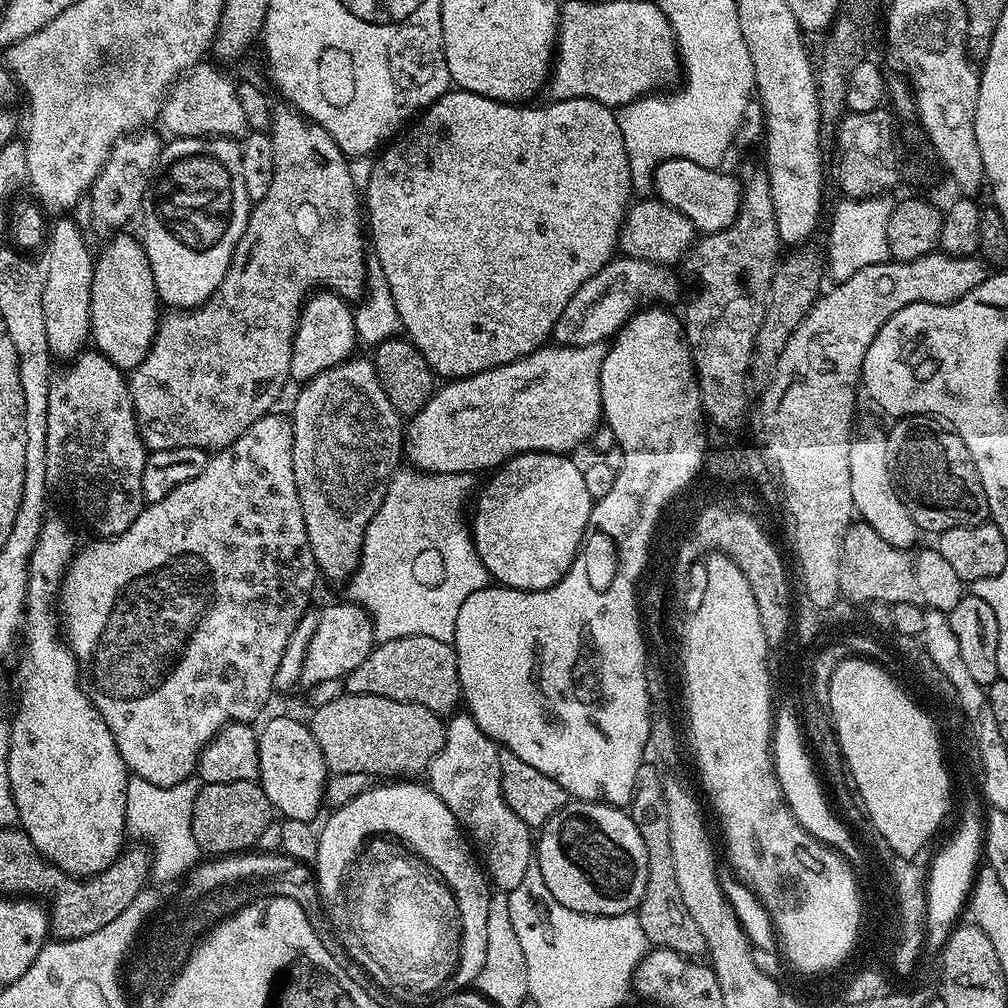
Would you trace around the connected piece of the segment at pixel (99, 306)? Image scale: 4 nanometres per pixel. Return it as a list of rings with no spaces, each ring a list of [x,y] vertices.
[[[117,234],[107,241],[108,244],[94,260],[94,278],[90,286],[90,333],[91,343],[95,351],[101,352],[106,359],[114,362],[121,370],[138,367],[146,358],[150,346],[154,342],[156,325],[160,322],[162,308],[160,296],[154,286],[154,270],[150,270],[150,258],[146,254],[143,243],[128,234]]]

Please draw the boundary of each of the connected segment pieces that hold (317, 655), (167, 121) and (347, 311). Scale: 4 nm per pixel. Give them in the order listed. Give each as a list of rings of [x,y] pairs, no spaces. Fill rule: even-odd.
[[[355,602],[328,604],[316,616],[314,634],[308,643],[306,658],[302,662],[300,684],[311,686],[330,678],[349,676],[371,654],[377,643],[372,629],[372,616],[364,607]]]
[[[201,62],[191,72],[180,77],[168,89],[160,109],[159,123],[173,137],[203,136],[205,138],[240,138],[245,135],[248,123],[238,102],[236,84],[228,76],[223,76],[208,62]]]
[[[317,291],[304,301],[304,307],[300,309],[300,324],[296,327],[290,354],[290,377],[299,382],[312,380],[322,374],[322,370],[330,370],[349,359],[355,348],[358,348],[358,337],[349,301],[343,300],[337,292]]]

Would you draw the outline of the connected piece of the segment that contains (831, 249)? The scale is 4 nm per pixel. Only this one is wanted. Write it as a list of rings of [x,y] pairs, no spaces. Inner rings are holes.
[[[888,196],[846,198],[833,216],[828,234],[826,264],[835,281],[853,277],[864,266],[883,264],[889,259],[889,243],[886,240],[887,223],[893,213],[893,199]]]

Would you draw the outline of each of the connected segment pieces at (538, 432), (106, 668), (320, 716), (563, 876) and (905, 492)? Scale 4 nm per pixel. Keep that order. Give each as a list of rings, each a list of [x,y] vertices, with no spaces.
[[[604,344],[545,346],[529,356],[482,370],[461,380],[448,380],[435,389],[428,401],[406,424],[402,452],[413,469],[422,472],[476,472],[495,470],[523,452],[571,453],[580,443],[591,441],[602,424],[600,371]]]
[[[280,410],[266,413],[258,418],[258,422],[254,422],[254,426],[244,431],[242,438],[209,455],[206,470],[202,470],[198,478],[182,482],[182,486],[170,490],[166,498],[145,506],[138,518],[134,518],[130,530],[111,538],[93,539],[93,544],[85,548],[83,545],[73,555],[64,572],[58,593],[62,632],[80,667],[82,687],[98,710],[102,722],[110,726],[118,754],[122,754],[132,776],[140,776],[160,787],[174,786],[191,777],[196,772],[200,751],[228,724],[255,721],[268,695],[273,695],[274,674],[278,670],[278,662],[282,662],[282,650],[286,650],[290,634],[294,634],[298,622],[309,611],[308,599],[312,596],[316,576],[318,580],[316,559],[310,550],[306,522],[298,502],[298,486],[294,482],[293,450],[294,430],[291,419],[285,413],[283,416]]]
[[[345,694],[315,709],[311,714],[310,727],[322,750],[322,758],[328,764],[329,773],[370,774],[374,778],[412,778],[415,772],[427,773],[434,754],[438,754],[444,745],[445,721],[421,704],[398,702],[394,698],[381,696]]]
[[[569,799],[550,819],[544,823],[538,832],[538,843],[534,848],[534,860],[542,870],[542,882],[546,882],[546,890],[562,902],[562,906],[570,906],[570,910],[578,910],[587,916],[617,916],[627,912],[635,913],[640,906],[640,899],[646,890],[646,846],[642,846],[642,834],[638,834],[638,826],[634,826],[631,815],[623,807],[615,804],[604,804],[601,800]]]
[[[901,416],[893,424],[896,425],[892,429],[889,427],[886,432],[888,437],[888,465],[892,468],[892,478],[896,482],[900,495],[904,497],[908,505],[917,529],[921,533],[933,532],[933,534],[939,534],[951,528],[957,528],[958,526],[974,526],[975,524],[985,523],[989,519],[986,490],[982,490],[982,478],[978,478],[978,470],[974,466],[970,450],[966,450],[966,442],[962,442],[962,438],[958,433],[952,427],[945,424],[943,420],[935,416]]]

